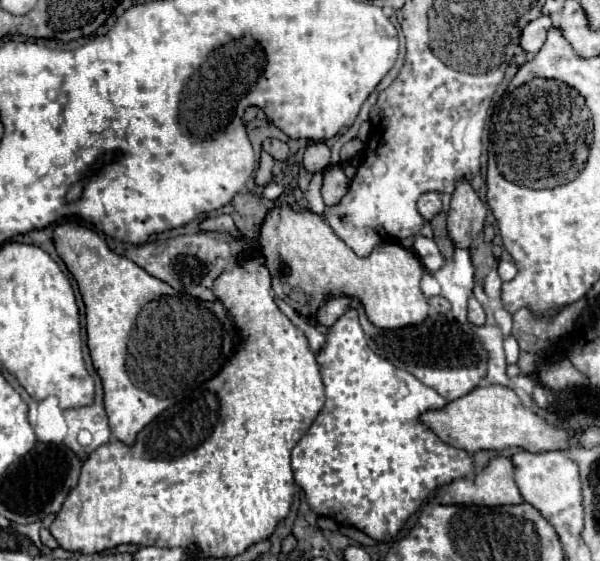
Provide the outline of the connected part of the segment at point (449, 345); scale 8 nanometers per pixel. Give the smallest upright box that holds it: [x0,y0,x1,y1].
[317,296,489,400]

